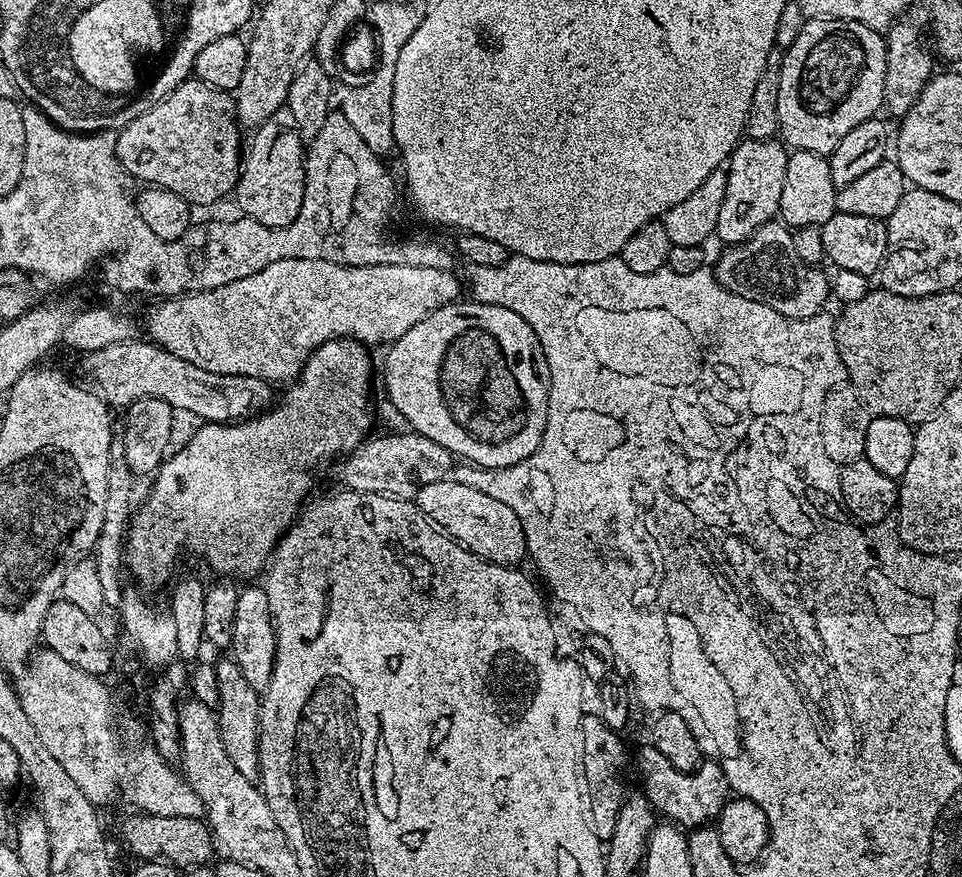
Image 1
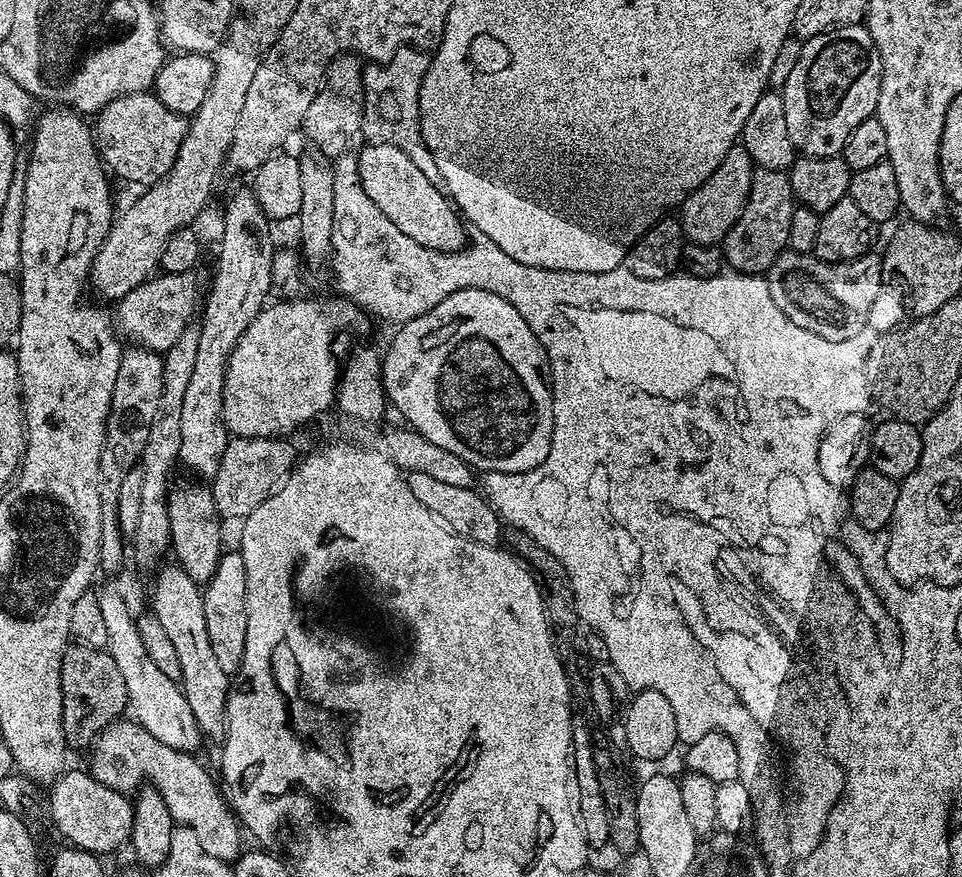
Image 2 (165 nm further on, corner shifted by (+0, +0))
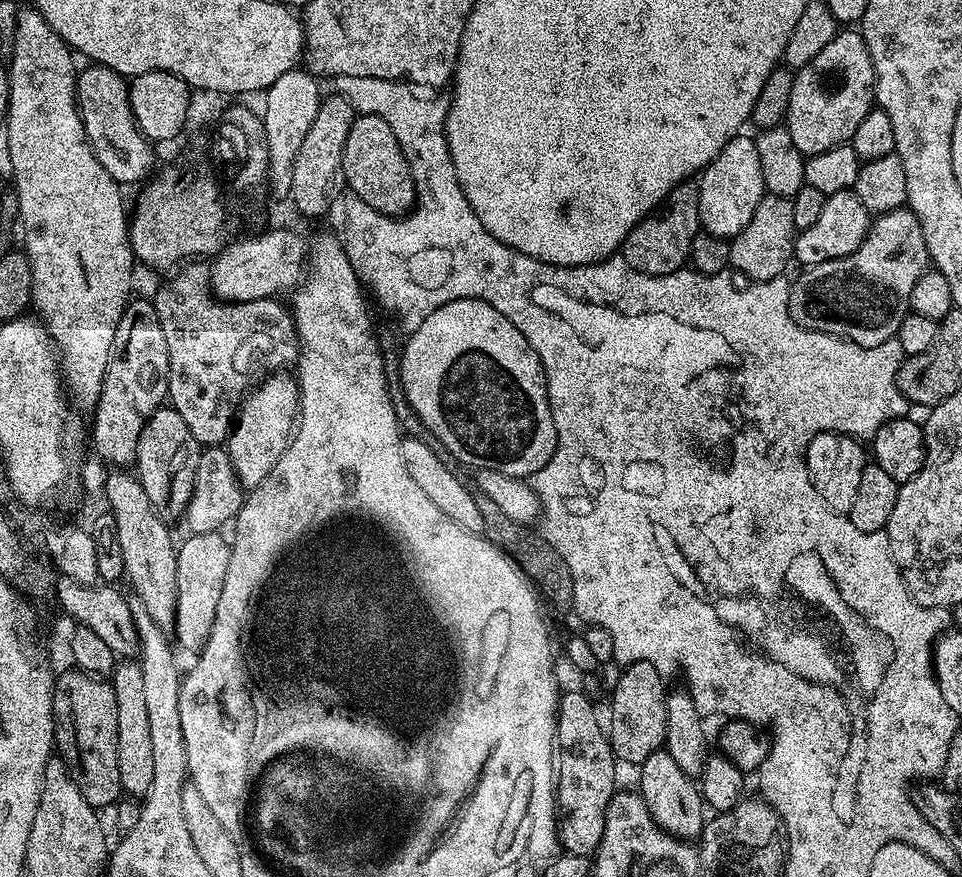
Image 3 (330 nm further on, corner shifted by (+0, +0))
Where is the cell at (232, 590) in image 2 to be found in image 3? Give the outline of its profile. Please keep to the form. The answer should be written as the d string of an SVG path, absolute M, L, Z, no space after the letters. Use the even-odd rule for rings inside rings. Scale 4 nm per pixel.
M207 532L206 534L188 534L184 541L179 541L176 550L176 635L175 643L180 643L179 651L198 654L206 646L210 638L210 626L214 626L214 614L218 608L218 598L222 596L222 582L226 578L228 559L232 553L229 541L223 540L220 532Z

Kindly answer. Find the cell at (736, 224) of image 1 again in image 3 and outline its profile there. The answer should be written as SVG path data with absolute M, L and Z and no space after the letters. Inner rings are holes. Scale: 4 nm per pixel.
M765 194L758 202L758 210L754 210L754 218L739 234L731 237L733 269L737 268L752 282L773 280L775 276L784 276L784 267L794 260L794 245L798 229L794 226L794 206L787 196Z

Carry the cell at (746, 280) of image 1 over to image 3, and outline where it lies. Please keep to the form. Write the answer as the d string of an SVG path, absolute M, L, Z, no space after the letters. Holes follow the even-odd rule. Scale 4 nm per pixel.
M906 206L879 213L869 223L868 233L859 250L837 260L805 267L804 273L796 281L791 281L788 290L790 318L811 332L841 336L843 340L851 340L863 348L873 348L895 337L905 316L909 315L908 303L914 282L918 282L918 278L922 278L922 274L929 271L929 268L926 238L922 238L922 228L915 214Z

